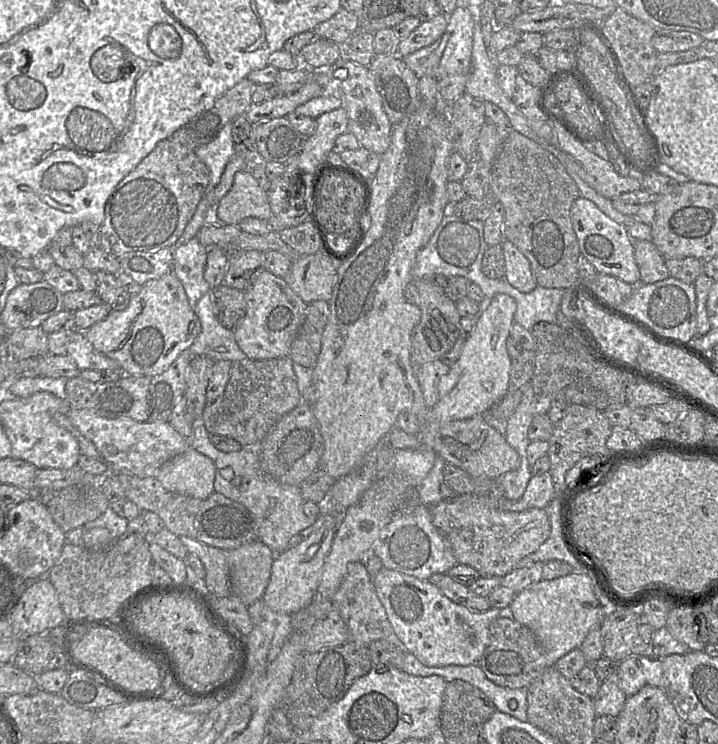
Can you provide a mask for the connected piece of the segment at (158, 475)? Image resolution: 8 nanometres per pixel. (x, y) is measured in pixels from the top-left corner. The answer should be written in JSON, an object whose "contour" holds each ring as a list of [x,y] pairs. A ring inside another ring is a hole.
{"contour":[[[193,448],[175,456],[155,471],[155,478],[171,492],[206,499],[214,492],[216,466]]]}

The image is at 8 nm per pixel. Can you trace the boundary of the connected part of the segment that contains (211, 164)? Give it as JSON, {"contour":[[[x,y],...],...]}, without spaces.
{"contour":[[[227,123],[212,142],[197,147],[194,152],[208,167],[208,190],[213,190],[219,183],[228,161],[234,155],[232,124]]]}

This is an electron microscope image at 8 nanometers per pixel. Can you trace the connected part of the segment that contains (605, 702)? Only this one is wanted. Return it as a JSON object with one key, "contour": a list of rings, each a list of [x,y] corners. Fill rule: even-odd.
{"contour":[[[617,670],[605,681],[600,683],[597,694],[592,698],[593,707],[597,716],[616,718],[622,710],[627,696],[619,686]]]}

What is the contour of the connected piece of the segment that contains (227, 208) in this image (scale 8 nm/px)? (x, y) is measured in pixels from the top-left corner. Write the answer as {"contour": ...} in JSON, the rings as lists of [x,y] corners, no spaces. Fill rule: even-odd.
{"contour":[[[249,170],[234,176],[231,189],[216,205],[218,222],[238,225],[247,217],[269,220],[271,208],[267,191],[263,190]]]}

